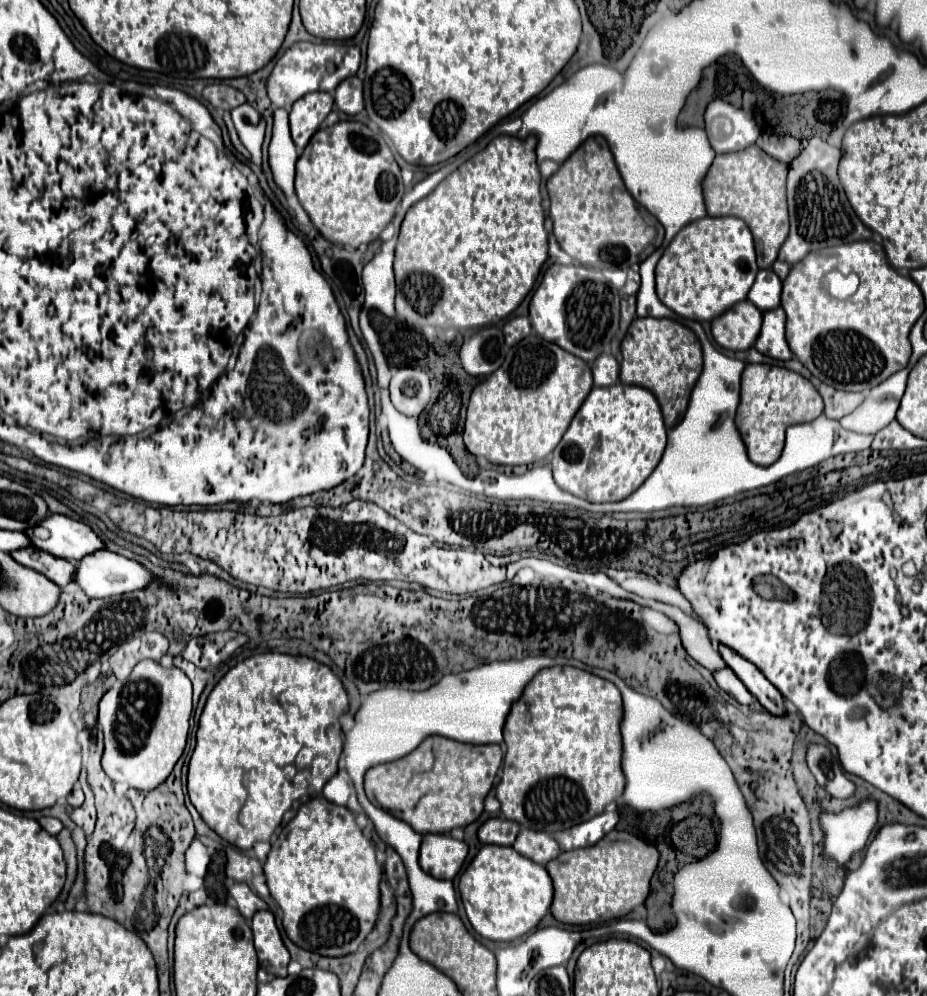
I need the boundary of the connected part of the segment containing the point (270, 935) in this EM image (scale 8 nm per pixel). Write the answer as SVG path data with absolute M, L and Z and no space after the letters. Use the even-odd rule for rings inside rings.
M260 910L252 918L254 946L258 952L258 964L274 976L286 976L290 954L280 938L274 916L270 910Z

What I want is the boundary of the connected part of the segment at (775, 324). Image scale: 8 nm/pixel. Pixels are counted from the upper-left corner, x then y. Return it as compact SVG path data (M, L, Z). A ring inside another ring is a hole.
M774 308L764 312L764 322L762 322L762 330L754 342L756 350L776 358L776 360L790 360L792 352L786 344L784 338L784 310L782 308Z

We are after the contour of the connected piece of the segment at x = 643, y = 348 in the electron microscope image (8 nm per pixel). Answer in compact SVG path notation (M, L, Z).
M634 318L622 344L620 382L650 390L660 402L666 428L676 426L688 406L694 382L702 372L702 348L696 334L670 318Z

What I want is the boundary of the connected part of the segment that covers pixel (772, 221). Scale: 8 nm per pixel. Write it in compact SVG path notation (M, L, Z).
M754 144L736 154L718 154L702 184L710 216L736 216L748 224L758 244L758 268L772 266L782 242L788 236L786 172L786 164L774 160Z

